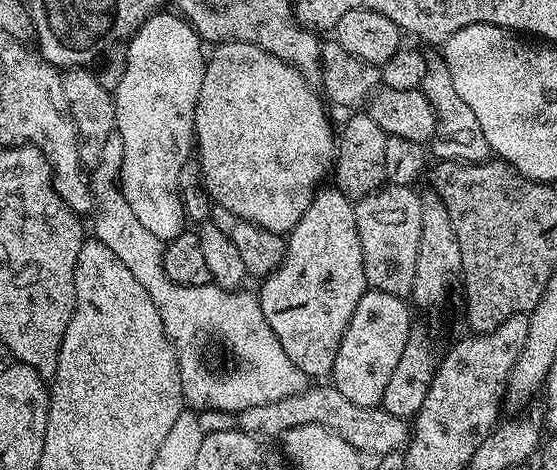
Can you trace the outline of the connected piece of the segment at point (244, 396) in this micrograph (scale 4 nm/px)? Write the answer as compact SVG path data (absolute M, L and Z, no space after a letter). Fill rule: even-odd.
M112 134L106 137L106 145L102 145L102 157L98 157L95 167L90 171L90 186L92 189L92 197L94 200L94 216L96 215L96 231L94 237L102 245L106 245L106 249L110 249L110 253L114 253L118 257L118 261L122 261L122 265L126 265L126 269L130 269L130 273L134 275L138 285L142 285L142 289L146 289L146 293L150 293L150 301L154 301L154 309L158 309L158 317L162 317L162 329L166 329L166 337L172 343L172 348L176 351L176 360L178 361L178 369L180 370L180 388L184 394L184 402L189 408L195 409L197 412L202 411L231 411L239 413L250 409L254 405L266 405L274 401L282 401L286 397L296 395L305 386L306 377L300 372L295 365L290 361L290 357L286 357L286 353L282 349L282 345L278 341L278 337L274 337L274 333L270 329L270 325L266 325L266 317L262 317L262 305L260 304L259 294L252 295L245 289L237 289L235 291L222 291L215 283L209 281L202 285L194 285L193 287L180 287L174 281L170 281L170 277L166 277L164 266L162 265L162 257L164 256L165 240L154 237L154 233L149 233L147 229L140 222L138 217L134 217L134 212L130 209L130 205L126 205L126 197L122 197L120 192L120 170L122 169L122 137L116 139ZM207 331L213 331L218 338L224 342L224 347L233 355L236 360L232 363L232 368L229 371L211 371L210 368L204 364L204 334Z

